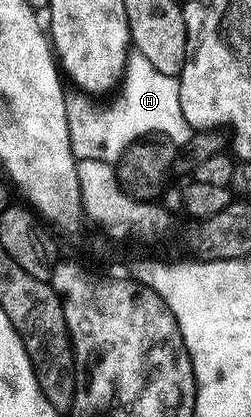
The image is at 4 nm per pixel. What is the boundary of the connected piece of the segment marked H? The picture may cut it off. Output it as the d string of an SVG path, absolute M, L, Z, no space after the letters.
M139 53L129 54L122 72L122 86L120 96L113 98L111 104L113 111L106 115L92 115L84 111L84 115L72 115L72 122L68 124L70 145L72 153L77 160L97 159L115 164L116 160L132 146L133 143L157 136L163 137L167 142L177 145L187 145L194 128L188 124L182 113L180 88L177 80L166 73L158 73L150 61Z

